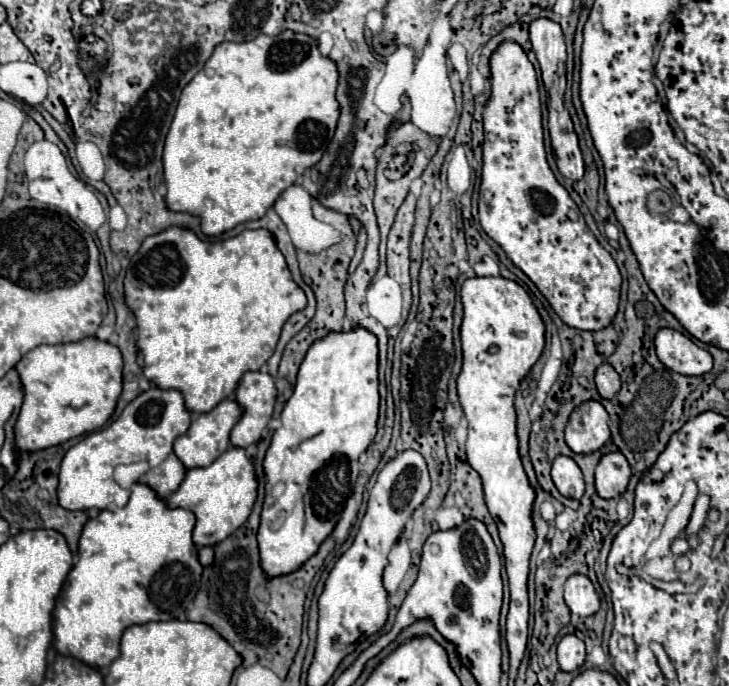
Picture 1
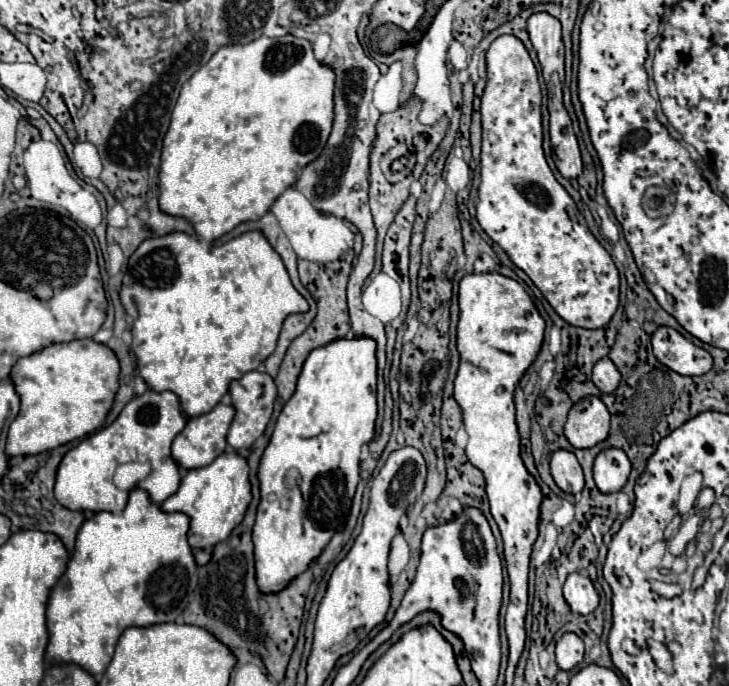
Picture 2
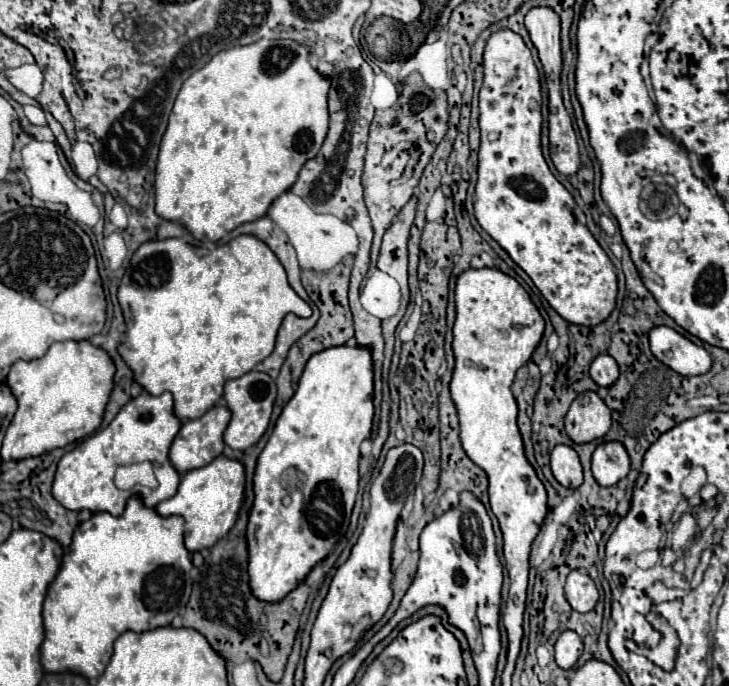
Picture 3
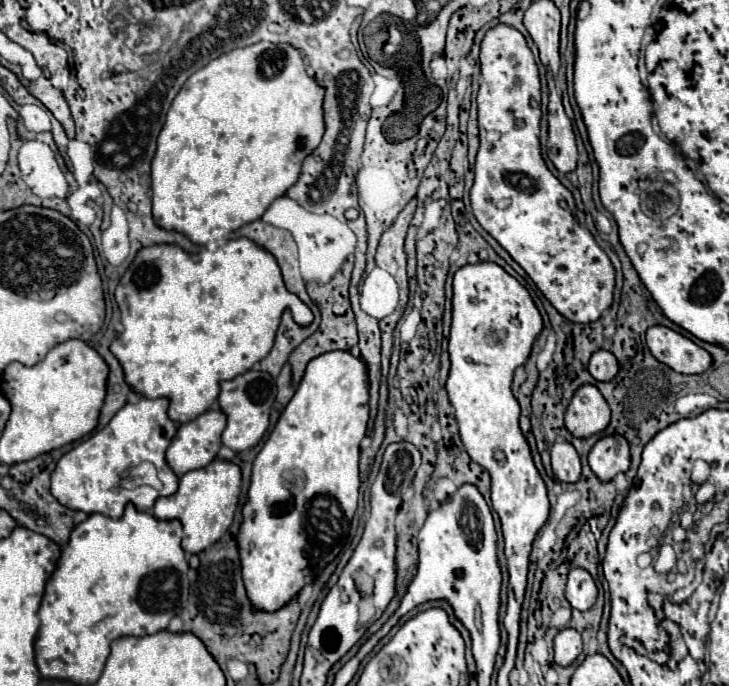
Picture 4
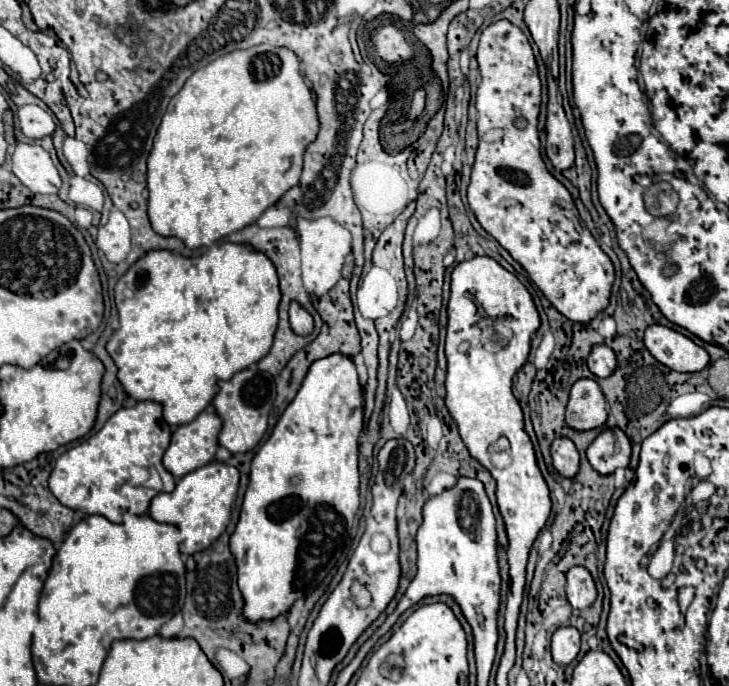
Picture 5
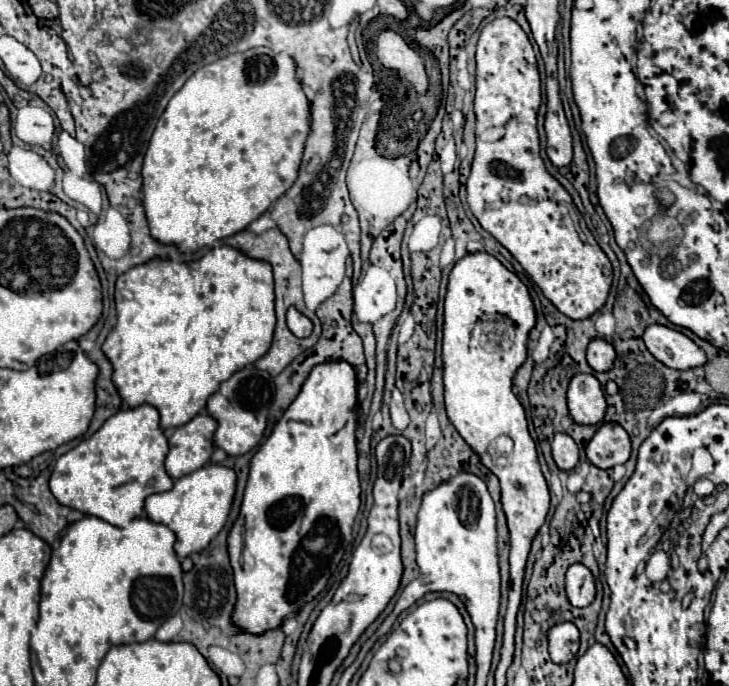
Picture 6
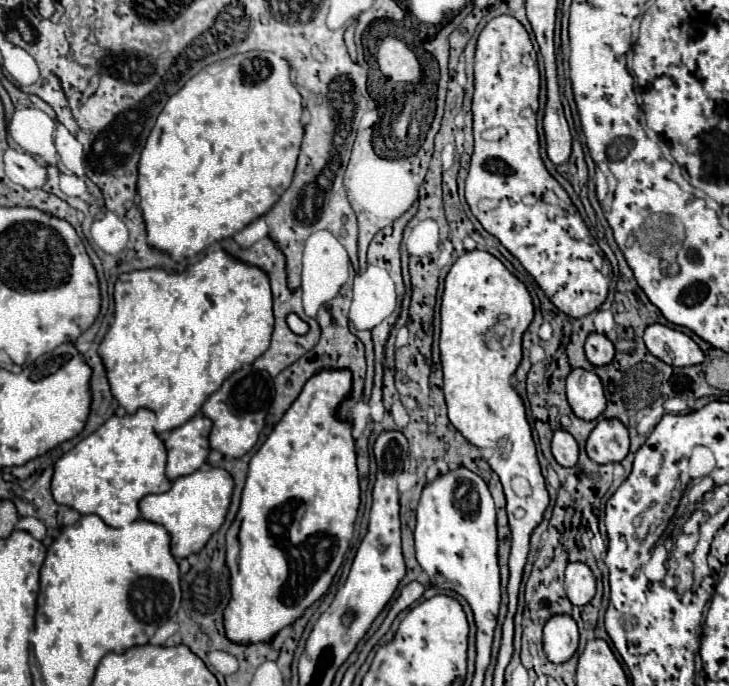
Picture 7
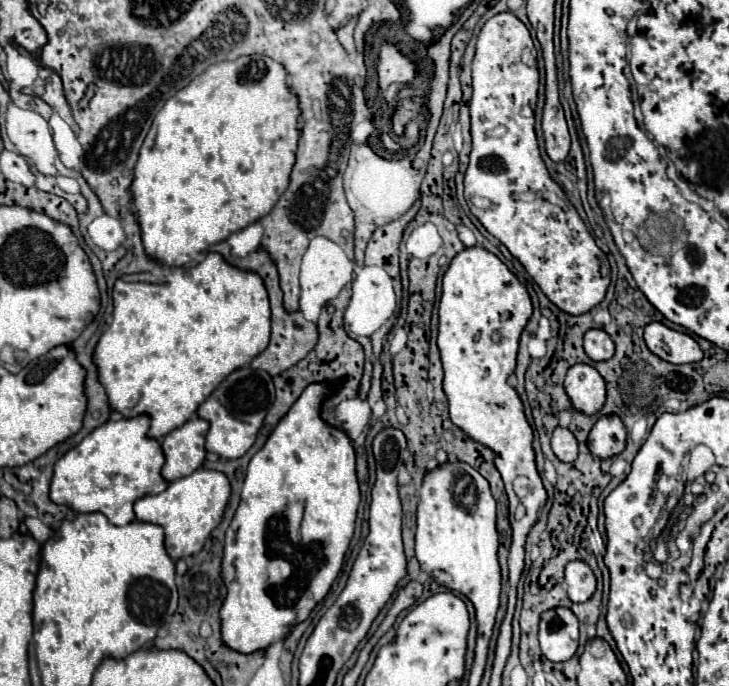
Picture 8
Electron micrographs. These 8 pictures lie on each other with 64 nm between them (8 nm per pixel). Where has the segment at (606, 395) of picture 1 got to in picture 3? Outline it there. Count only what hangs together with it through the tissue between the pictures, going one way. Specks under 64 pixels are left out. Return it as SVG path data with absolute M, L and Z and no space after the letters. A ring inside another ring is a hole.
M602 354L594 360L594 364L590 366L590 376L592 380L598 384L598 386L604 386L604 388L610 388L616 380L618 380L618 364L612 356L608 354Z

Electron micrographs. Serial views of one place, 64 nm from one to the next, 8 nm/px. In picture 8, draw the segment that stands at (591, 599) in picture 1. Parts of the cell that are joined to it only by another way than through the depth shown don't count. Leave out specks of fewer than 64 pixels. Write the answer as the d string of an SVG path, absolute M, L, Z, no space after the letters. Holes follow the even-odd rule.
M582 560L568 562L566 566L566 590L572 602L586 602L596 590L596 578L590 566Z

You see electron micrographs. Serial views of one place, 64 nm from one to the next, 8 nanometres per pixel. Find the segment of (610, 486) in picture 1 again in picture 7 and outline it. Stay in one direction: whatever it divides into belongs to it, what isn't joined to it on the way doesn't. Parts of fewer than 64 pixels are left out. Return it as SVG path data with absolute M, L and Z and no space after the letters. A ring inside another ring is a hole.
M600 420L586 442L586 454L596 464L616 464L628 456L630 438L620 420Z

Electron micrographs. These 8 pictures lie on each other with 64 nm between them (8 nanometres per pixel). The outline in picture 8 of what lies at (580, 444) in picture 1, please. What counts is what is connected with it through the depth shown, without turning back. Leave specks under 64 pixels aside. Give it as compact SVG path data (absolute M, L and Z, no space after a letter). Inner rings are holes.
M586 364L572 366L566 374L564 388L566 394L570 396L572 406L586 416L596 414L606 402L606 384L592 366Z

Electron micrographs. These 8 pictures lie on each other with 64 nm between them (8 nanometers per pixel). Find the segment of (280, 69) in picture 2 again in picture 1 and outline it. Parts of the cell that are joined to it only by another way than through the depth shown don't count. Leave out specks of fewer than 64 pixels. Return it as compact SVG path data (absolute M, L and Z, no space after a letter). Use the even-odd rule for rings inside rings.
M284 30L278 36L266 36L260 34L258 38L250 40L250 42L222 42L214 48L212 56L208 58L208 62L204 64L204 68L190 80L190 84L182 90L170 132L166 136L166 146L164 146L164 182L166 182L166 204L170 210L174 212L190 212L202 218L202 232L208 236L220 236L226 230L232 230L234 226L238 226L240 222L248 222L248 220L258 220L266 214L266 210L276 202L276 198L290 186L296 182L296 178L316 166L322 156L324 150L328 146L328 142L334 136L338 118L340 118L340 104L336 100L336 86L338 86L338 68L336 62L328 56L324 56L318 50L318 42L306 34L298 34L292 30Z

